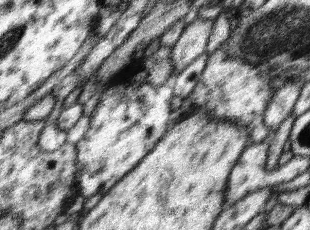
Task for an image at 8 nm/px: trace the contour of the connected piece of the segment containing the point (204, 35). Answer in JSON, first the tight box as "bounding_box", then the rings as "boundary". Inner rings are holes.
{"bounding_box":[167,17,214,84],"boundary":[[[198,17],[188,24],[179,35],[177,42],[171,47],[170,56],[174,71],[167,84],[175,82],[176,74],[186,67],[193,59],[201,53],[206,52],[207,40],[211,36],[214,20]]]}

